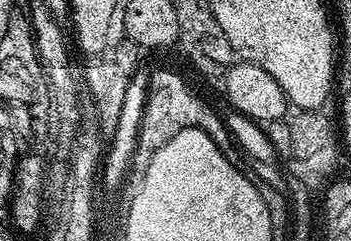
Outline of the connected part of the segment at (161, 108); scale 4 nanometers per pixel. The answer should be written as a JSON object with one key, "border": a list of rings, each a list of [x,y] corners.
{"border":[[[152,70],[148,86],[147,102],[144,106],[144,114],[141,116],[139,138],[136,151],[140,158],[152,158],[169,138],[174,137],[178,132],[189,129],[193,126],[205,130],[214,140],[214,144],[227,158],[235,159],[238,154],[238,142],[232,134],[212,115],[212,110],[196,98],[196,94],[175,74],[172,70]]]}

